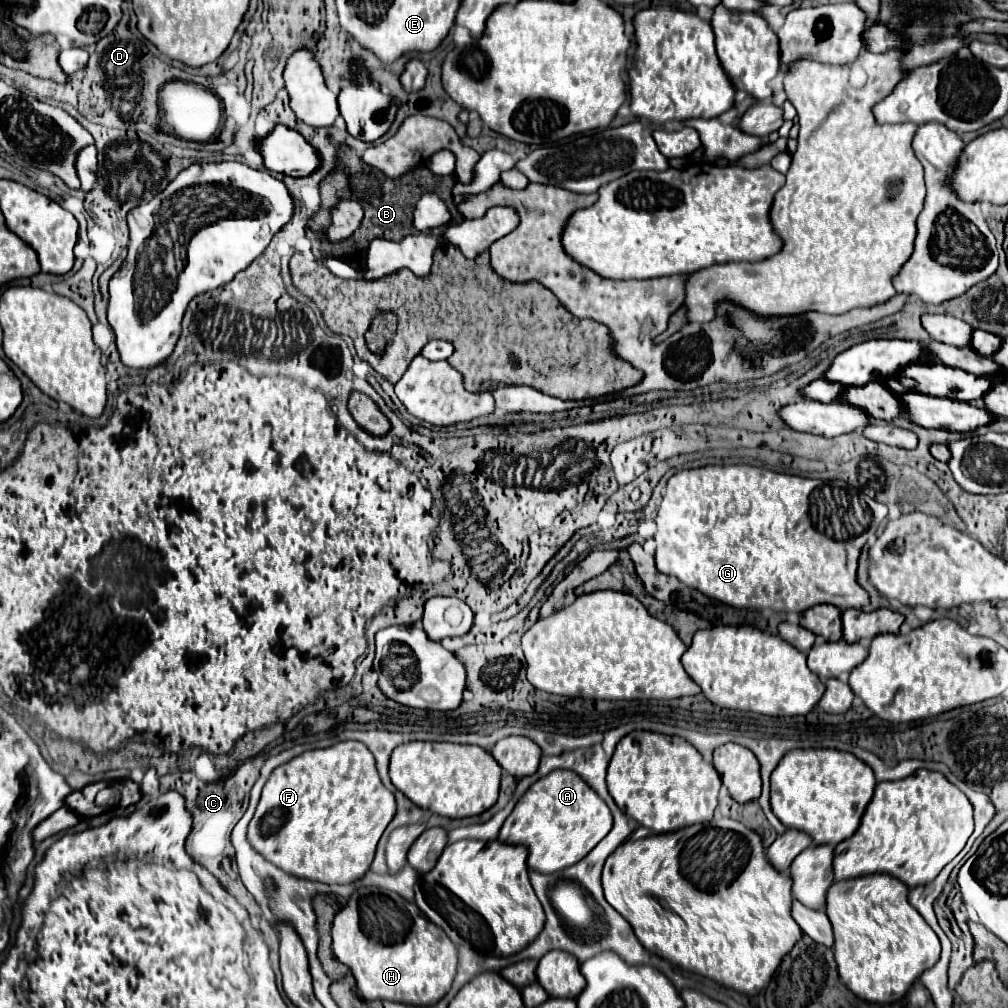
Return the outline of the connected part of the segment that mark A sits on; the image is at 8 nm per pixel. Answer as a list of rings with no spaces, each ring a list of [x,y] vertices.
[[[555,770],[539,778],[515,804],[505,820],[499,840],[505,844],[523,844],[529,850],[527,866],[531,870],[553,874],[583,860],[611,830],[613,820],[603,798],[571,770]]]

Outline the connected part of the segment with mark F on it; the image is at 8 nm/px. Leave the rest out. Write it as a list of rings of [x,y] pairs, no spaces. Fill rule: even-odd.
[[[345,740],[323,750],[309,750],[277,766],[265,782],[257,810],[249,822],[247,838],[259,854],[281,870],[325,884],[349,884],[369,870],[377,842],[397,812],[395,796],[381,784],[375,758],[363,742]]]

